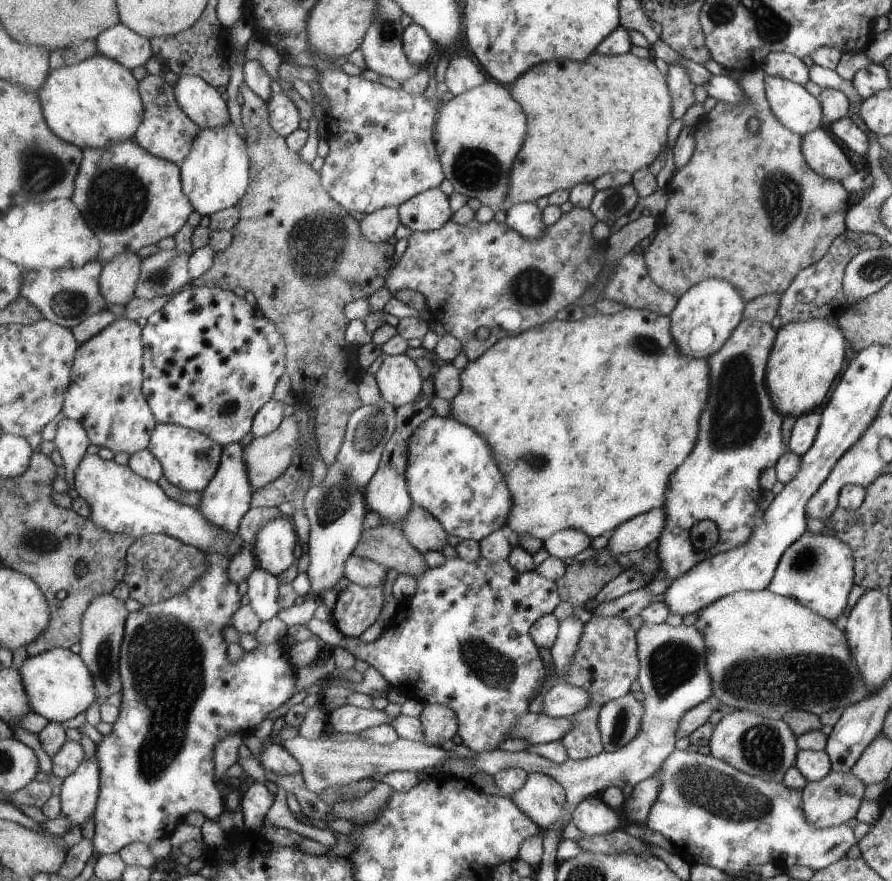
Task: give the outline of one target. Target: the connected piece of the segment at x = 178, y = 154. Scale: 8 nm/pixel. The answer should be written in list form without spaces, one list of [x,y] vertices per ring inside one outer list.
[[[148,73],[141,83],[142,102],[145,103],[145,118],[134,136],[135,142],[145,148],[150,155],[180,165],[188,156],[200,128],[184,111],[176,100],[174,90],[162,76]]]

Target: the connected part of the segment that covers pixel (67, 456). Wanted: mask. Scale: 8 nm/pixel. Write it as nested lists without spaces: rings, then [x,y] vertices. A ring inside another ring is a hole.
[[[64,417],[54,441],[63,456],[66,480],[71,489],[75,489],[78,470],[87,458],[88,450],[92,446],[88,430],[80,422]]]

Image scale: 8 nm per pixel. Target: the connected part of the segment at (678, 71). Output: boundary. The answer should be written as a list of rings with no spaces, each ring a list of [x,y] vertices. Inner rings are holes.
[[[673,65],[669,71],[668,86],[673,102],[672,118],[683,118],[688,108],[695,104],[695,85],[688,79],[688,71],[681,65]]]

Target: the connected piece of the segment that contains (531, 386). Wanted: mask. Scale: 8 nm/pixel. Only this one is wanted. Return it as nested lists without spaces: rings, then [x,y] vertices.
[[[626,307],[616,314],[604,315],[596,312],[594,316],[582,318],[578,322],[554,319],[536,326],[534,330],[499,339],[482,357],[469,362],[460,374],[460,381],[461,390],[451,400],[449,416],[461,424],[473,427],[494,446],[497,462],[502,464],[502,470],[506,472],[509,490],[513,495],[513,513],[507,526],[518,536],[529,534],[544,542],[564,528],[578,528],[590,537],[597,538],[618,529],[624,520],[630,521],[632,516],[638,517],[642,512],[665,506],[666,492],[670,490],[670,476],[689,458],[688,454],[692,452],[698,438],[700,412],[704,410],[706,400],[709,401],[710,364],[707,358],[693,358],[678,349],[672,334],[672,319],[668,315]]]

